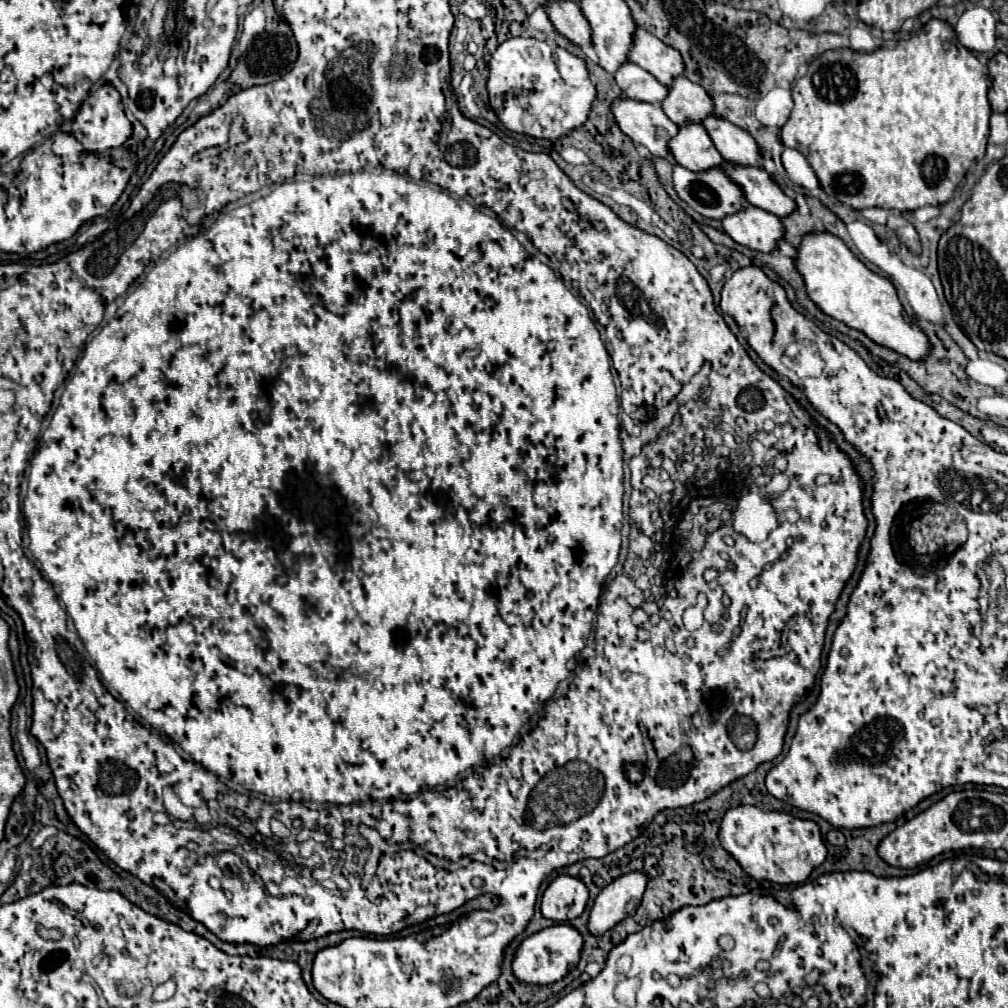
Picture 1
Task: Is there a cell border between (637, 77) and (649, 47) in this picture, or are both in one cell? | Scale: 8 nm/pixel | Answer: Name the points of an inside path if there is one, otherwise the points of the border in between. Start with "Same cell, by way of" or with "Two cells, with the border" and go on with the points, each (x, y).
Two cells, with the border (629, 61), (637, 64), (640, 68), (644, 68), (659, 83), (664, 84), (669, 89)

